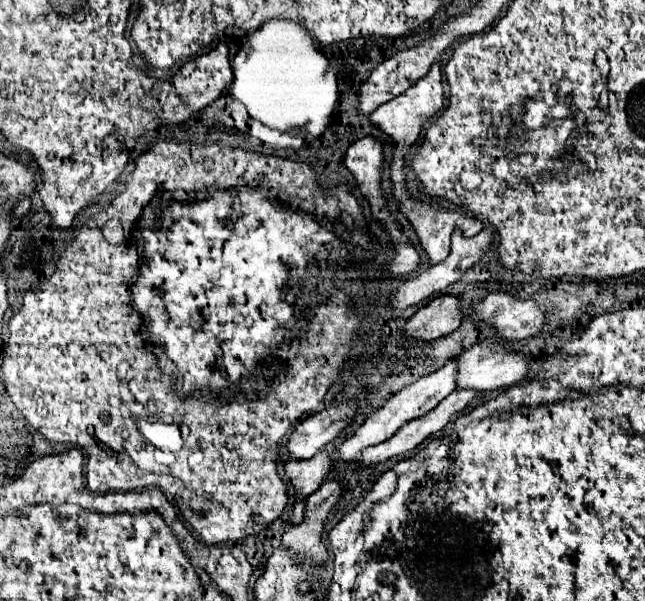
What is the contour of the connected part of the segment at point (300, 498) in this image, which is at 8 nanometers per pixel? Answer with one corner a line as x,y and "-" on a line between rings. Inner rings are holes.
320,451
314,457
304,459
304,461
298,461
298,459
286,461
284,473
294,487
294,507
292,507
292,515
288,517
288,525
296,525
302,521
304,501
310,493
314,493
320,487
330,465
332,461
326,455
326,451

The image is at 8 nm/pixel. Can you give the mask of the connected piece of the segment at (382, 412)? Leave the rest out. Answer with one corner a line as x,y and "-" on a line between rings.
448,361
442,369
430,373
430,375
420,377
420,379
414,381
412,385
408,385
408,387
404,387
402,391
398,391
396,395
392,395
380,409
376,409
370,417
364,419
364,423
356,429
354,435
350,435
350,437
338,447
340,459
342,459
342,461
352,461
352,459
356,459
364,447
368,447
368,445
378,445
378,443
388,441
404,423
412,421
412,419
418,419
418,417
426,415
428,411
432,411
444,397
448,397
448,393
452,393
452,391
456,389
454,373
456,373
456,361

